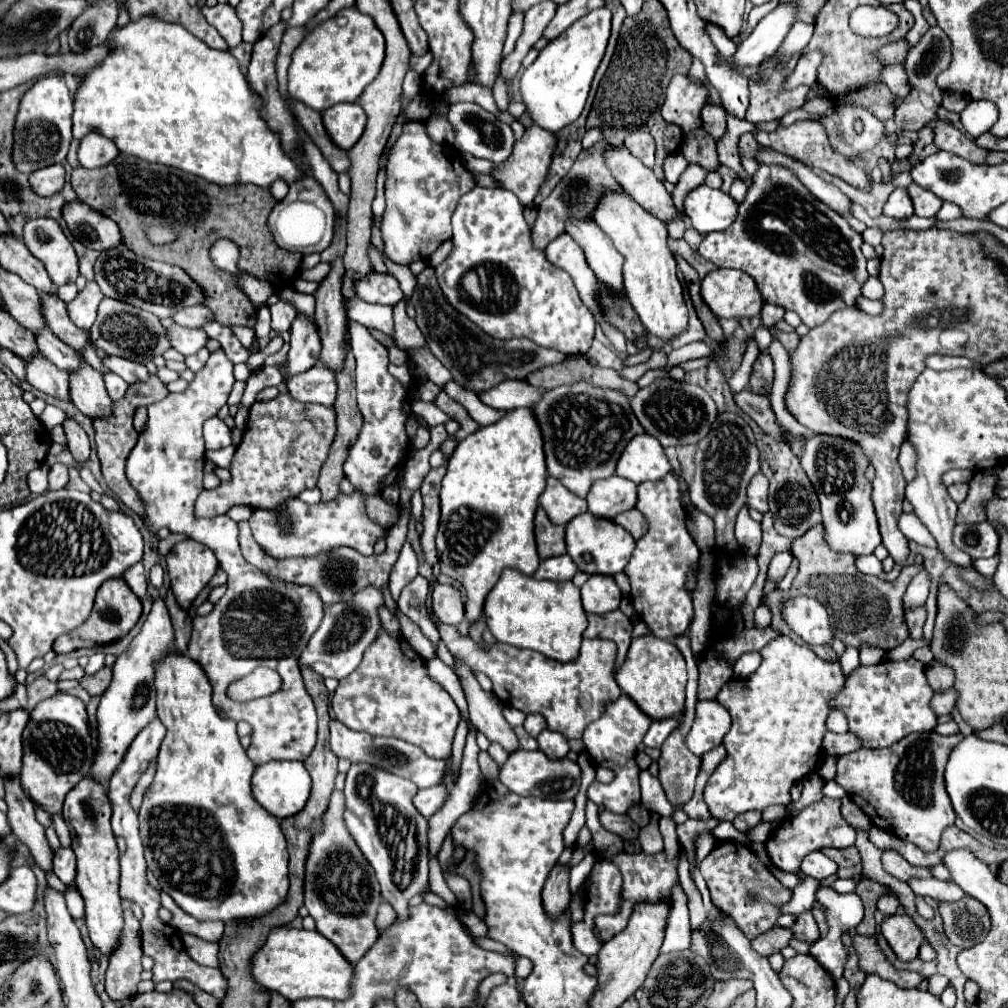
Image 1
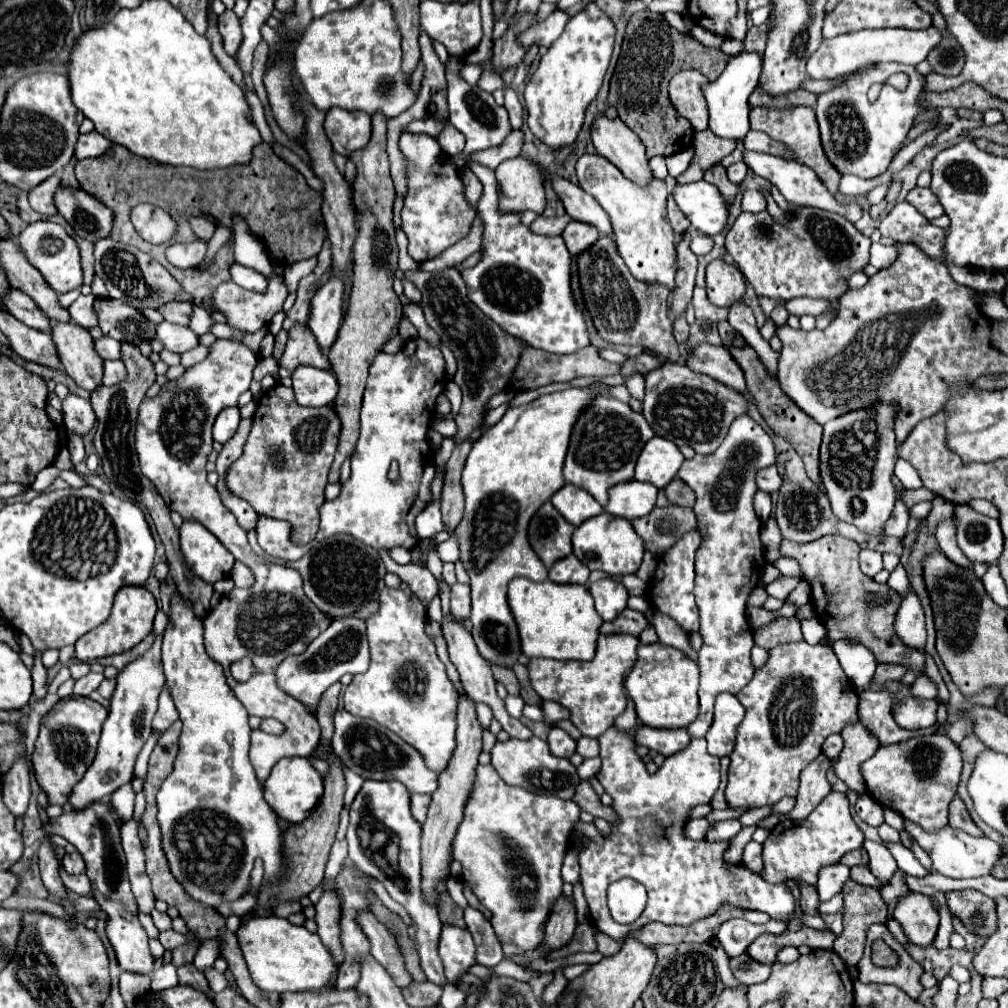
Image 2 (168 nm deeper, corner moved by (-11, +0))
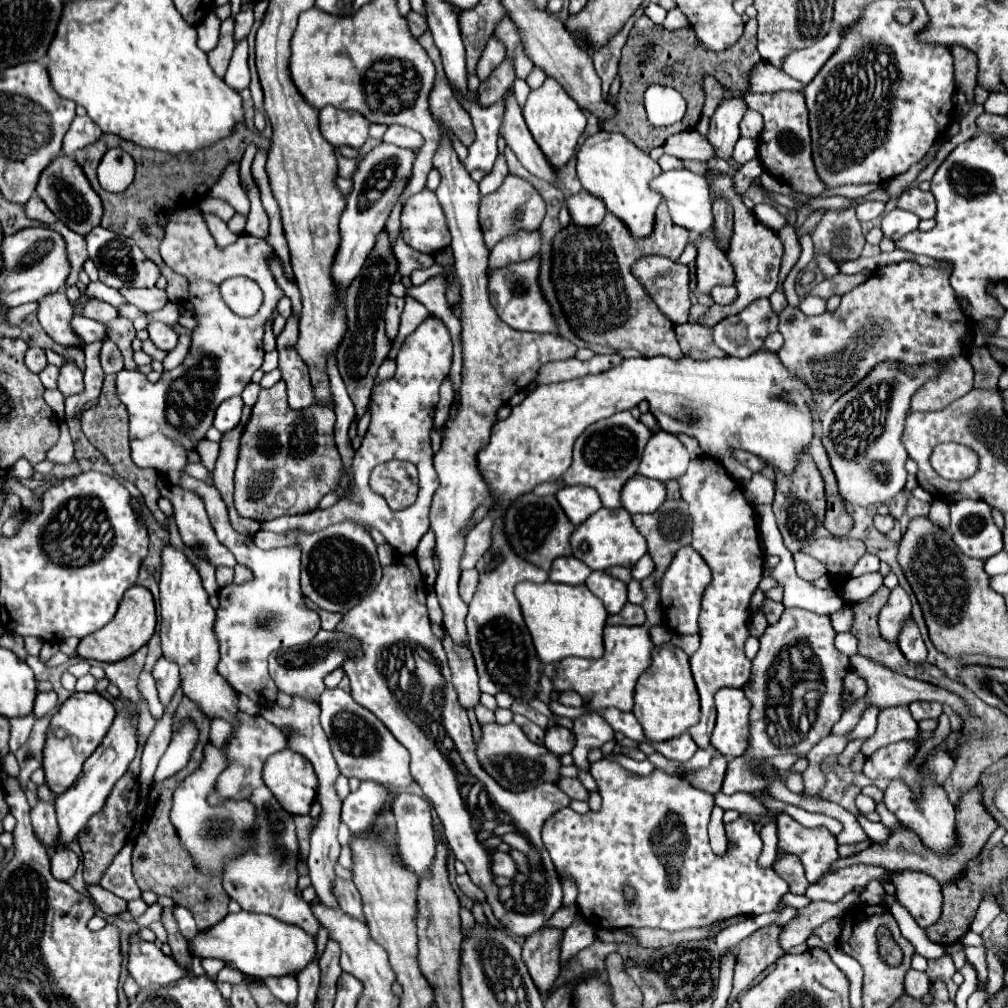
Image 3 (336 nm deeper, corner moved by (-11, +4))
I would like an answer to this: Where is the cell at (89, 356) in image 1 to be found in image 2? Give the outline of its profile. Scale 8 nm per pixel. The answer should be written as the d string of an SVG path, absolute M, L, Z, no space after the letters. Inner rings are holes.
M80 295L70 307L68 307L68 313L72 317L72 321L76 321L78 325L82 325L84 329L88 327L96 327L98 325L98 319L96 319L96 313L94 313L94 295Z

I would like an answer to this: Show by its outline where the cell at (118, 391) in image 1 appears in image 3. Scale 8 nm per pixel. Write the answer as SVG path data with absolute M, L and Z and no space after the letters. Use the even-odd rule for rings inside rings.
M104 341L102 351L100 351L100 363L104 373L118 373L122 369L122 353L112 345L112 341Z

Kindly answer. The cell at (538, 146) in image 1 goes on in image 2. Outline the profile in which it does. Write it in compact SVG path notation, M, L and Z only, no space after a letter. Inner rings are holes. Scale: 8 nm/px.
M514 157L496 167L500 213L534 211L542 215L546 207L544 179L540 169L526 157Z

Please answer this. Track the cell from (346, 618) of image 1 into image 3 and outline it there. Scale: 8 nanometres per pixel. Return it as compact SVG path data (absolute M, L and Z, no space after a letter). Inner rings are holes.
M318 631L318 635L300 647L290 647L290 649L280 649L270 655L270 677L274 679L276 687L290 697L300 697L310 703L318 703L320 695L324 693L324 677L332 673L334 669L342 667L346 659L360 657L362 647L356 637L350 637L342 631Z

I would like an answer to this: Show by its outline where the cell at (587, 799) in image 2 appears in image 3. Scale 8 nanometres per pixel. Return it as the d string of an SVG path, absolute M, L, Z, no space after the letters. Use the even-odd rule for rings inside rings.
M562 777L558 787L560 787L570 799L576 799L576 801L588 801L588 799L590 799L590 791L580 783L580 779Z

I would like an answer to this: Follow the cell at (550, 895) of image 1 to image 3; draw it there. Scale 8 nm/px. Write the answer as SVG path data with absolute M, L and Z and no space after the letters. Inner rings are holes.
M542 927L532 933L522 945L524 963L536 981L536 987L548 991L560 973L560 945L564 931L554 927Z

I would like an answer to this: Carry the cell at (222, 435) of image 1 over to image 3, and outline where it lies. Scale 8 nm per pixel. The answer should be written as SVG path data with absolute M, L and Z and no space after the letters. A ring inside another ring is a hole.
M230 397L228 401L224 401L220 405L220 409L216 409L216 417L214 417L214 427L220 433L226 433L230 429L234 429L240 423L240 415L242 415L242 399L240 397Z

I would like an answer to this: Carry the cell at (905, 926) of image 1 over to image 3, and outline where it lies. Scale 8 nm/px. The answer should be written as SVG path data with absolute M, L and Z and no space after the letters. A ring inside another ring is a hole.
M896 871L892 883L896 887L898 903L908 909L908 913L916 919L916 923L922 929L938 921L942 907L942 893L934 877L914 871Z

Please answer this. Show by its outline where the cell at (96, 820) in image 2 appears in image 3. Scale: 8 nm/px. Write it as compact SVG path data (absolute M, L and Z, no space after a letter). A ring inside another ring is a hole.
M138 933L130 935L128 973L140 987L168 985L186 975L172 957L166 957L154 943L140 939Z

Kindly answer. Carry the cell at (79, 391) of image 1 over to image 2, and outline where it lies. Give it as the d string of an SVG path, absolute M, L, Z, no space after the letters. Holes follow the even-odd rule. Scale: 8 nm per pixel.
M68 321L50 323L50 335L64 371L84 389L94 391L102 383L102 359L94 351L90 333Z

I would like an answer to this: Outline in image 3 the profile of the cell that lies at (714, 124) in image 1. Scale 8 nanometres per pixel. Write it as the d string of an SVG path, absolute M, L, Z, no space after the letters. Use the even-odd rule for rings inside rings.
M665 201L656 211L656 229L652 237L648 237L648 241L640 241L640 245L632 245L632 237L628 237L624 223L610 213L592 229L580 229L572 223L562 229L554 237L552 279L576 335L584 341L608 345L616 351L636 349L644 357L666 355L670 359L682 359L684 355L676 341L674 325L660 313L658 305L644 285L632 275L630 267L646 255L662 255L678 261L688 241L690 231L674 225Z

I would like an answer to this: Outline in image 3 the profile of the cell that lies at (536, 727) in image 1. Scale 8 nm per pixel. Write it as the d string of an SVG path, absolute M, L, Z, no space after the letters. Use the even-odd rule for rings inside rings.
M564 691L564 693L560 693L558 703L566 705L566 707L582 707L582 699L580 699L580 695L578 695L578 693L572 693L572 691Z

